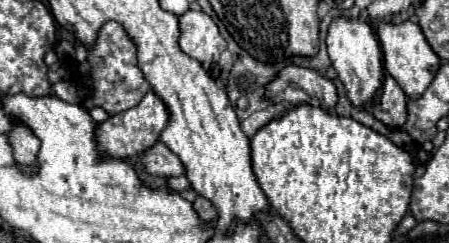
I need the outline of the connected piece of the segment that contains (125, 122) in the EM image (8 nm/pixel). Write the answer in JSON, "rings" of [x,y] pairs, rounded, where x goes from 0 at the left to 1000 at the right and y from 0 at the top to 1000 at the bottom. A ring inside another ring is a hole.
{"rings":[[[334,370],[312,412],[307,436],[285,444],[281,461],[241,477],[232,502],[218,502],[214,510],[209,576],[214,576],[214,601],[218,601],[218,634],[223,642],[241,642],[241,650],[285,650],[285,642],[303,642],[316,617],[334,609],[352,576],[352,560],[370,527],[370,510],[374,510],[374,453],[361,428],[361,412]]]}

